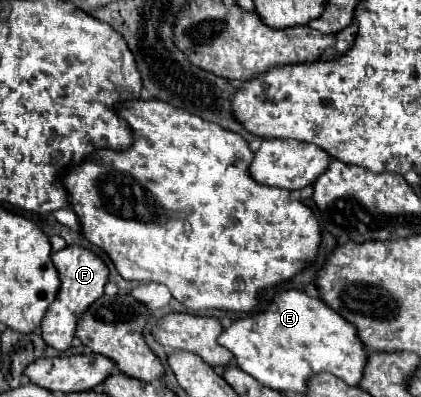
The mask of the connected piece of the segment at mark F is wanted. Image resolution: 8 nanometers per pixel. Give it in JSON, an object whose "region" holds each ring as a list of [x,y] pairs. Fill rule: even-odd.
{"region":[[[66,246],[64,250],[54,252],[52,262],[60,274],[62,286],[56,300],[46,310],[40,330],[48,346],[64,352],[72,346],[72,340],[76,338],[76,324],[82,318],[82,314],[90,308],[90,304],[98,300],[98,296],[104,294],[104,286],[108,282],[108,266],[102,262],[100,256],[82,246]]]}

